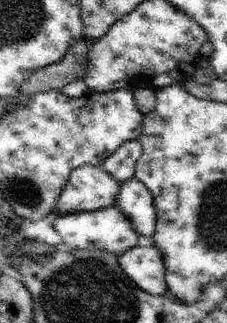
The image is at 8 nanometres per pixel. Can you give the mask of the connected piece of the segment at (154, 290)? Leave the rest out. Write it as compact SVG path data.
M154 245L135 246L118 256L118 262L123 273L135 282L137 287L154 296L163 296L167 291L162 251Z

